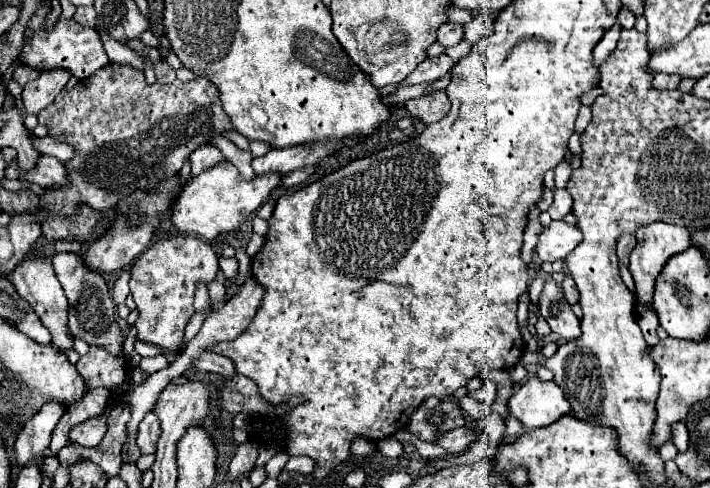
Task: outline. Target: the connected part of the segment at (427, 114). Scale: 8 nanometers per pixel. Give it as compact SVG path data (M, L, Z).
M435 91L431 95L409 99L405 103L405 109L409 111L409 115L413 119L423 121L425 125L443 119L449 113L449 107L451 107L451 103L449 103L445 91Z

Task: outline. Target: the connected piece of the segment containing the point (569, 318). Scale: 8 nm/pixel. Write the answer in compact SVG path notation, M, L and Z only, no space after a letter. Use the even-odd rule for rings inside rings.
M545 281L545 287L541 291L541 315L549 323L551 331L557 333L559 337L571 341L579 339L581 335L581 325L577 315L571 311L571 305L565 301L563 291L555 281Z

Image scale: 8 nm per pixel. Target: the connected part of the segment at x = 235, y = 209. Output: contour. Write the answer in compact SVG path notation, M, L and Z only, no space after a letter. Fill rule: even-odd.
M223 161L219 167L211 167L211 171L203 171L203 175L191 177L181 187L181 193L171 205L169 219L179 233L213 241L219 233L239 229L239 225L263 205L263 201L275 187L279 187L279 183L281 175L257 175L253 181L245 181L235 165Z

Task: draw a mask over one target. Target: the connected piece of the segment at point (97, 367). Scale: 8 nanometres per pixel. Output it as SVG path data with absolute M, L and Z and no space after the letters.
M91 347L91 351L77 361L77 371L83 375L89 389L105 385L115 389L125 379L127 363L103 351L103 347Z

